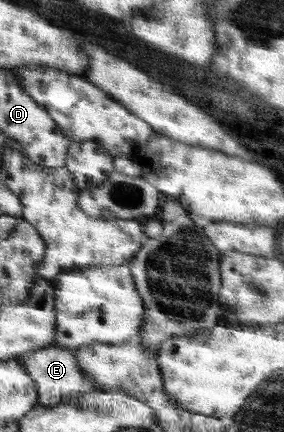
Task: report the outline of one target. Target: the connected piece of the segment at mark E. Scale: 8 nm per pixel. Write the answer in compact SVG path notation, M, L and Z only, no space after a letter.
M44 347L44 349L36 349L30 353L20 353L18 360L22 360L24 368L29 371L31 379L36 383L38 390L38 404L44 407L56 407L60 403L68 403L78 397L78 395L86 395L86 393L98 393L101 391L96 383L80 368L76 354L68 348Z

